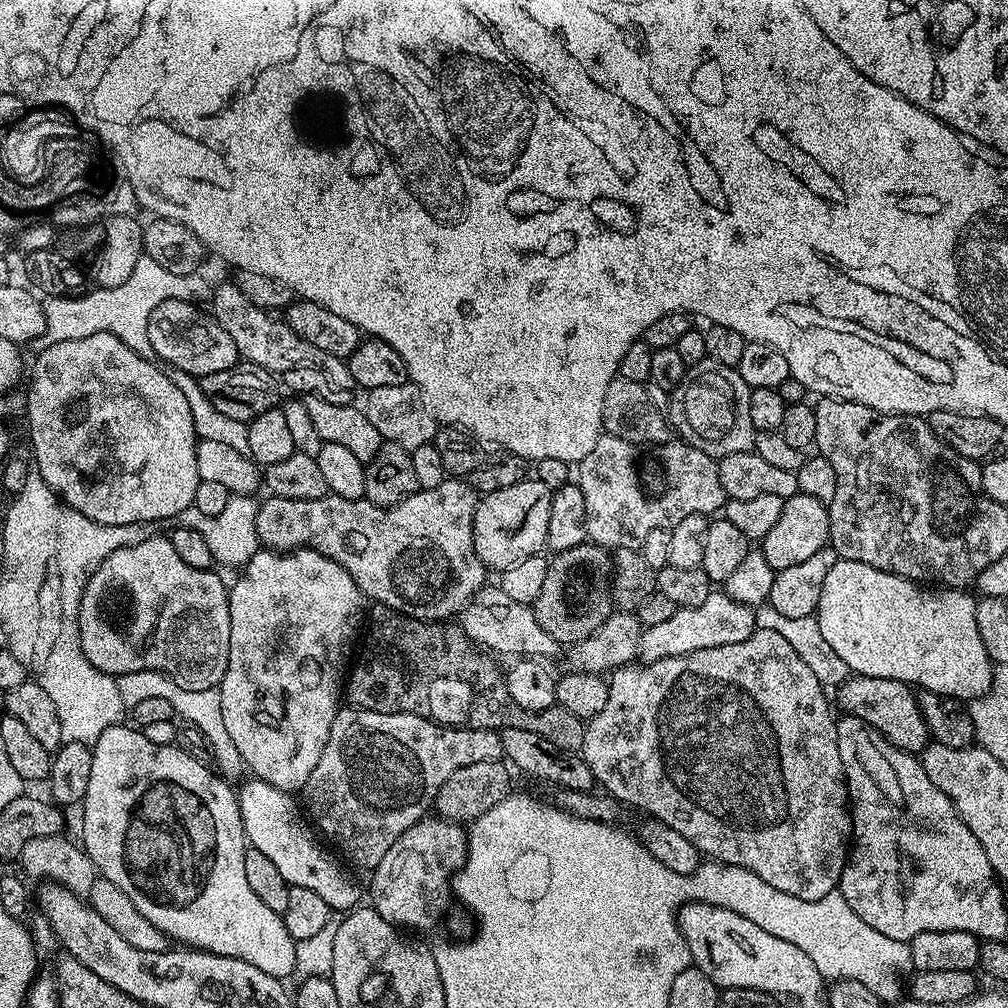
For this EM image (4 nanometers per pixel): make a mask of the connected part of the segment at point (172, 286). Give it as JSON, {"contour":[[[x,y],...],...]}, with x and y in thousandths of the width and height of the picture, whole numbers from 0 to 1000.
{"contour":[[[143,253],[137,256],[132,271],[129,272],[129,276],[125,276],[125,280],[121,280],[121,284],[92,285],[91,290],[85,291],[84,294],[45,293],[42,301],[46,327],[34,338],[35,344],[42,346],[50,341],[104,329],[121,335],[121,339],[125,339],[125,343],[129,343],[129,347],[133,347],[138,353],[150,354],[152,347],[149,343],[149,312],[153,312],[155,305],[166,298],[205,299],[208,294],[208,282],[206,286],[200,275],[198,270],[173,272],[170,268],[157,264],[153,256]]]}

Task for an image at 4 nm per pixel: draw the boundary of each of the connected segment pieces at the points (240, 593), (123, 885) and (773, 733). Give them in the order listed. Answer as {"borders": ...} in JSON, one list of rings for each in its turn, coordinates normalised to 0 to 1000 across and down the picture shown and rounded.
{"borders":[[[[296,544],[292,548],[268,548],[259,546],[242,561],[234,580],[229,580],[226,588],[228,601],[228,649],[224,669],[218,674],[217,684],[220,692],[220,713],[224,715],[224,724],[232,740],[236,740],[236,748],[240,748],[245,765],[253,773],[262,774],[268,780],[287,788],[297,787],[304,780],[304,772],[312,768],[312,760],[315,760],[315,752],[319,752],[319,744],[323,740],[323,732],[327,728],[327,720],[333,711],[335,695],[333,695],[333,678],[338,678],[339,671],[333,668],[333,658],[341,651],[341,646],[349,639],[359,623],[359,612],[363,607],[363,592],[357,582],[347,573],[347,569],[335,558],[320,552],[311,544]]],[[[120,716],[113,720],[109,720],[109,724],[103,724],[101,726],[101,732],[97,732],[94,738],[90,739],[91,759],[89,760],[89,780],[85,780],[85,788],[81,795],[81,803],[83,802],[83,833],[81,832],[81,840],[83,846],[93,855],[96,866],[98,866],[102,872],[113,875],[113,879],[117,879],[117,883],[121,883],[121,887],[127,888],[129,895],[133,895],[133,899],[137,899],[137,903],[140,907],[142,907],[144,911],[149,911],[149,915],[153,915],[153,919],[157,919],[157,923],[161,923],[168,934],[175,936],[176,933],[176,935],[179,936],[176,938],[186,938],[190,942],[211,944],[217,948],[227,948],[228,950],[240,950],[240,954],[248,954],[248,958],[256,958],[256,962],[260,962],[260,966],[268,966],[274,972],[279,974],[285,973],[285,968],[287,967],[289,969],[294,963],[294,941],[296,937],[284,923],[281,908],[273,906],[272,903],[268,903],[268,901],[256,891],[256,888],[252,887],[251,883],[248,883],[247,873],[244,872],[243,856],[241,855],[244,844],[242,816],[240,815],[240,808],[238,807],[238,796],[235,787],[232,785],[231,779],[223,774],[221,770],[211,765],[203,755],[196,753],[182,741],[176,740],[175,738],[154,738],[153,736],[149,736],[149,732],[145,732],[145,728],[138,721],[130,720],[131,722],[126,722],[125,719],[126,717]]],[[[751,623],[751,624],[750,624],[750,628],[749,628],[749,629],[747,629],[747,630],[746,630],[746,631],[745,631],[745,632],[744,632],[744,633],[740,633],[740,637],[724,637],[724,641],[708,641],[708,642],[707,642],[707,643],[701,643],[701,644],[700,644],[700,645],[692,645],[692,646],[691,646],[691,647],[686,647],[686,648],[685,648],[685,649],[681,649],[681,650],[680,650],[680,651],[670,651],[670,652],[669,652],[669,653],[657,653],[657,654],[656,654],[656,655],[649,655],[649,656],[646,656],[646,657],[628,657],[628,658],[626,658],[626,659],[621,659],[621,660],[619,660],[619,662],[617,662],[617,663],[613,663],[613,664],[610,664],[610,666],[608,666],[608,667],[607,667],[607,668],[606,668],[606,671],[605,671],[605,674],[604,674],[604,675],[603,675],[603,676],[602,676],[602,678],[603,678],[603,699],[602,699],[602,700],[601,700],[601,701],[600,701],[600,702],[599,702],[599,703],[597,703],[597,705],[595,705],[595,706],[594,706],[594,707],[593,707],[593,709],[592,709],[592,710],[588,710],[588,711],[587,711],[587,713],[586,713],[586,714],[584,714],[584,715],[582,715],[582,718],[581,718],[581,721],[580,721],[580,724],[579,724],[579,740],[578,740],[578,743],[577,743],[577,749],[578,749],[578,752],[579,752],[579,755],[580,755],[580,756],[581,756],[581,760],[585,760],[585,764],[586,764],[586,765],[587,765],[587,773],[588,773],[588,775],[590,775],[590,777],[591,777],[591,778],[592,778],[592,779],[594,779],[594,778],[596,778],[596,780],[597,780],[597,781],[599,781],[599,782],[596,782],[596,783],[598,783],[598,785],[599,785],[599,786],[600,786],[600,787],[602,787],[602,789],[605,789],[605,790],[607,790],[607,791],[609,791],[609,792],[610,792],[610,794],[613,794],[613,795],[615,795],[615,797],[616,797],[616,799],[619,799],[619,800],[622,800],[622,801],[623,801],[623,798],[624,798],[624,800],[625,800],[625,801],[627,801],[627,802],[636,802],[636,804],[637,804],[637,805],[639,805],[639,806],[643,806],[643,807],[639,807],[639,808],[642,808],[642,809],[643,809],[643,810],[644,810],[644,811],[646,811],[646,813],[648,813],[648,813],[656,813],[656,814],[657,814],[657,815],[661,815],[661,819],[665,819],[665,820],[666,820],[666,821],[668,821],[668,822],[669,822],[669,823],[673,823],[673,827],[677,827],[677,831],[685,831],[685,835],[688,835],[688,839],[689,839],[689,840],[690,840],[690,841],[691,841],[691,842],[692,842],[692,843],[693,843],[693,844],[694,844],[694,846],[696,846],[696,847],[697,847],[697,848],[698,848],[698,849],[699,849],[699,850],[702,850],[702,851],[705,851],[705,852],[706,852],[706,853],[707,853],[707,854],[710,854],[710,855],[713,855],[713,856],[716,856],[716,857],[727,857],[727,858],[728,858],[728,859],[732,859],[732,860],[733,860],[733,861],[739,861],[739,862],[740,862],[740,863],[744,863],[744,864],[745,864],[745,865],[747,865],[747,866],[748,866],[748,867],[752,867],[752,871],[756,871],[756,875],[764,875],[764,879],[768,879],[768,883],[776,883],[776,884],[777,884],[777,885],[779,885],[779,886],[780,886],[780,887],[784,887],[784,888],[785,888],[785,889],[787,889],[787,890],[788,890],[788,891],[796,891],[796,892],[797,892],[797,893],[811,893],[811,892],[812,892],[812,891],[819,891],[819,887],[823,887],[823,886],[824,886],[824,885],[828,885],[828,884],[830,884],[830,881],[831,881],[831,878],[832,878],[832,876],[833,876],[833,869],[834,869],[834,867],[836,867],[836,865],[837,865],[837,859],[838,859],[838,857],[840,857],[840,856],[841,856],[841,850],[842,850],[842,848],[843,848],[843,834],[844,834],[844,832],[845,832],[845,807],[844,807],[844,805],[843,805],[843,795],[842,795],[842,792],[841,792],[841,776],[840,776],[840,774],[838,774],[838,773],[837,773],[837,761],[836,761],[836,760],[835,760],[835,752],[834,752],[834,751],[833,751],[833,749],[832,749],[832,748],[831,748],[831,728],[830,728],[830,727],[829,727],[829,716],[830,716],[830,711],[829,711],[829,710],[828,710],[828,709],[826,709],[826,710],[825,710],[825,702],[826,702],[826,699],[825,699],[825,698],[824,698],[824,697],[823,697],[823,694],[822,694],[822,698],[823,698],[823,699],[821,699],[821,694],[820,694],[820,692],[819,692],[819,691],[817,691],[817,688],[819,688],[819,683],[818,683],[818,682],[817,682],[817,681],[816,681],[816,680],[814,680],[814,679],[813,679],[813,677],[813,677],[813,675],[812,675],[812,673],[810,673],[810,672],[809,672],[809,671],[808,671],[808,668],[807,668],[807,666],[805,666],[805,665],[804,665],[804,662],[803,662],[803,661],[800,661],[800,658],[798,658],[798,657],[796,657],[796,655],[795,655],[795,653],[793,653],[793,651],[792,651],[792,648],[791,648],[791,646],[789,646],[789,645],[788,645],[788,644],[787,644],[787,642],[786,642],[786,641],[784,641],[784,638],[782,638],[782,637],[780,637],[780,633],[778,633],[778,632],[776,632],[776,630],[775,630],[775,629],[772,629],[772,628],[770,628],[770,627],[769,627],[769,626],[768,626],[768,625],[766,625],[766,624],[756,624],[756,623]]]]}

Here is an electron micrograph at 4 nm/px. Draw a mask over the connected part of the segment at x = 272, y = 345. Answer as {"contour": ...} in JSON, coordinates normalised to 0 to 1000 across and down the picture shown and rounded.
{"contour":[[[233,280],[218,282],[215,286],[213,283],[208,294],[209,302],[209,313],[218,320],[220,327],[224,327],[228,335],[232,335],[234,348],[243,358],[262,364],[273,371],[287,369],[289,365],[296,363],[308,363],[319,367],[328,377],[335,379],[335,383],[348,386],[354,384],[342,358],[336,357],[331,351],[323,351],[323,347],[315,347],[315,343],[308,343],[308,339],[296,335],[296,331],[292,331],[292,327],[288,327],[281,316],[274,314],[273,317],[269,309],[252,304]]]}

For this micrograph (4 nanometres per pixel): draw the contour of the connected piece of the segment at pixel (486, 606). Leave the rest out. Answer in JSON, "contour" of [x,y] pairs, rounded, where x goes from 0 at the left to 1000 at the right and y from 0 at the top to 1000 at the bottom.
{"contour":[[[481,581],[469,589],[455,608],[454,618],[469,639],[488,649],[501,647],[507,653],[545,653],[558,647],[558,640],[534,621],[531,606],[523,599],[510,597],[495,581]]]}

